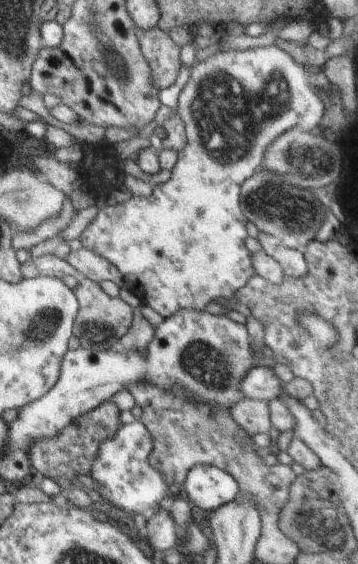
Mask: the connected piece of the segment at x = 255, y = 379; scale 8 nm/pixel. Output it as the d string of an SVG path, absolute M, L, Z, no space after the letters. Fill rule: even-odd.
M253 367L240 383L238 389L247 399L272 401L282 392L283 381L269 367Z

